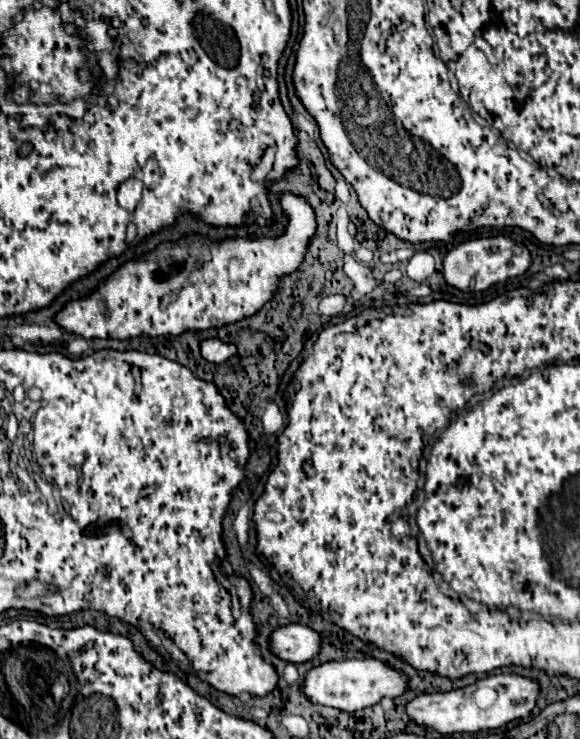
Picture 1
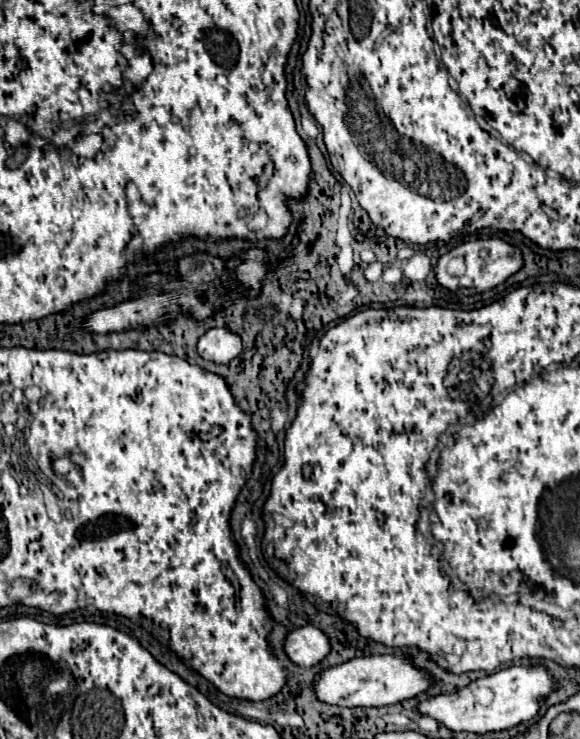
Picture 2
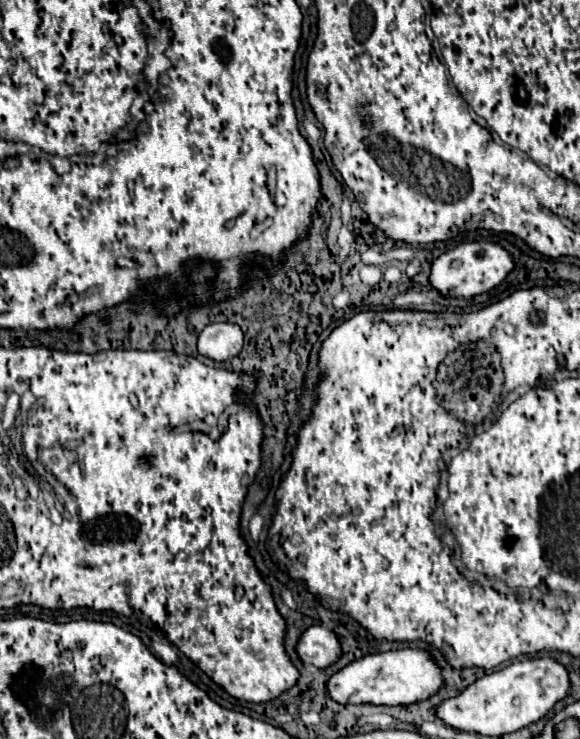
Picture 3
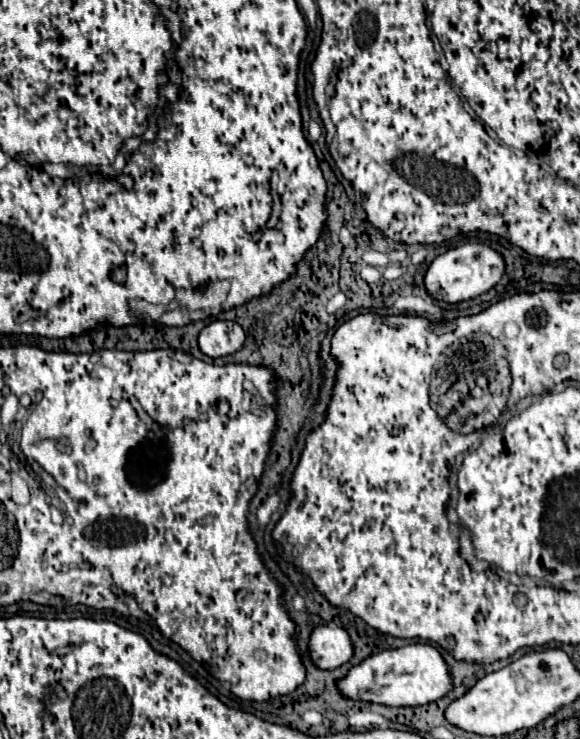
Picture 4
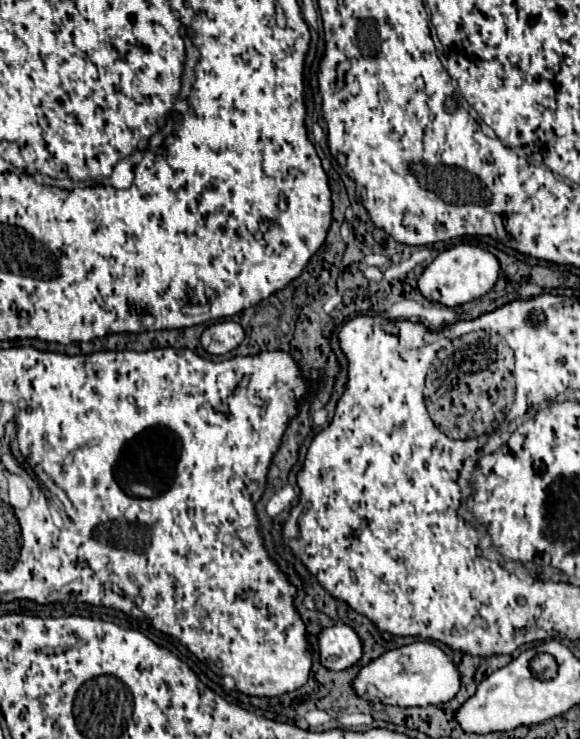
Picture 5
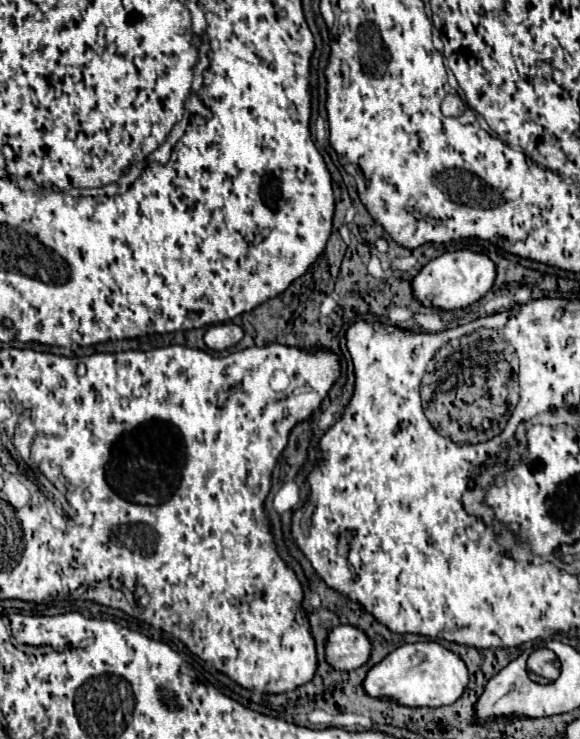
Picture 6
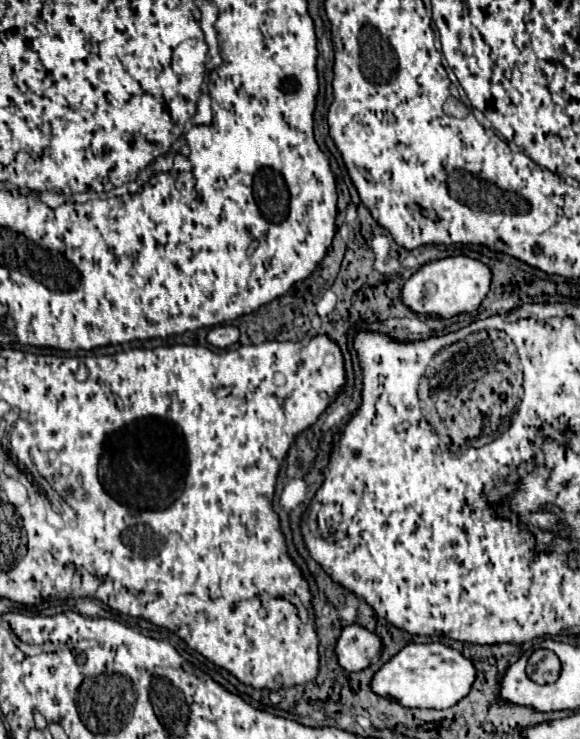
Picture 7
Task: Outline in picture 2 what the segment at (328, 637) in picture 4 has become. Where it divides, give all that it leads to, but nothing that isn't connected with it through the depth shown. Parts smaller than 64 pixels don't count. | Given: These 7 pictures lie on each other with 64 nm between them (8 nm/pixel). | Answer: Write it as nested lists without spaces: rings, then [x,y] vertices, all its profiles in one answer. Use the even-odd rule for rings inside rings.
[[[302,626],[288,636],[286,652],[290,660],[300,666],[316,666],[332,652],[332,644],[318,626]]]

